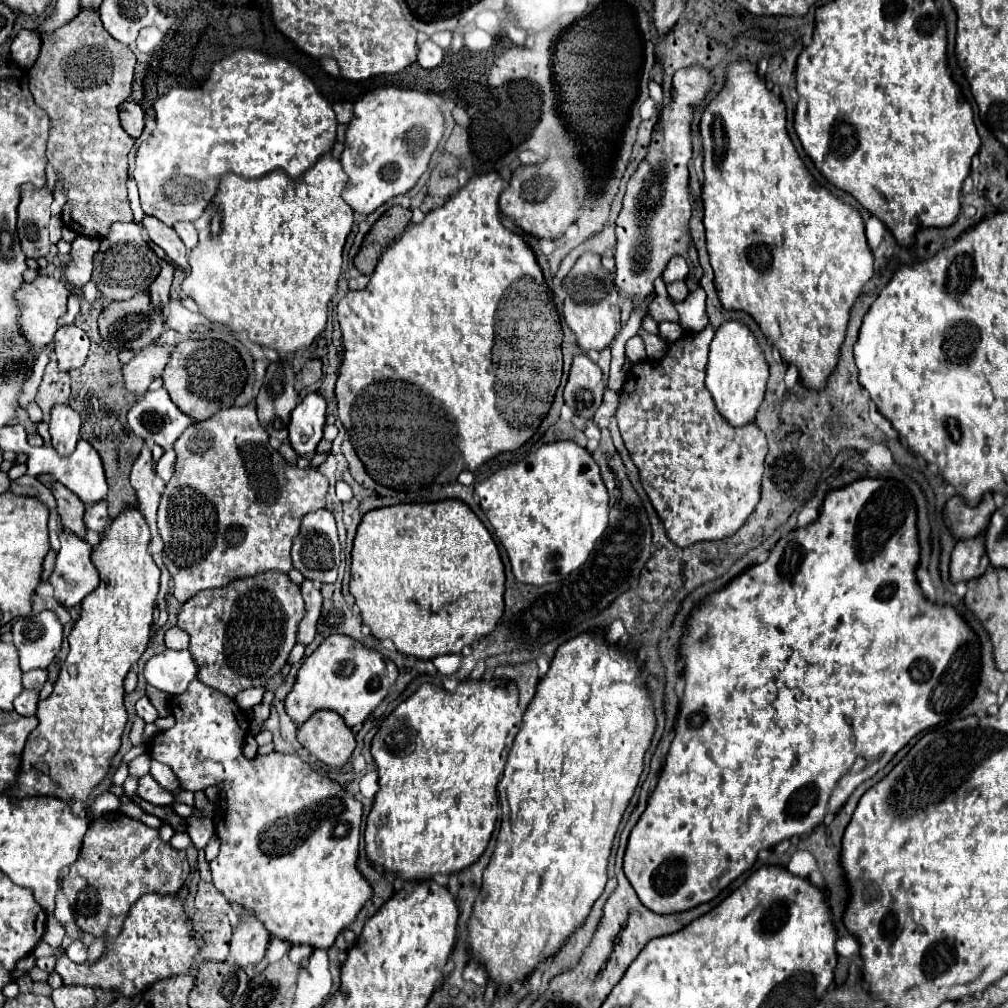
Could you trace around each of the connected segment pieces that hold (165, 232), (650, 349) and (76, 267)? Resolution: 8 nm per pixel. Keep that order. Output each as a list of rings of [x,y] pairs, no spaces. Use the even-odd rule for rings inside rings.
[[[143,217],[143,227],[147,231],[147,237],[159,245],[177,265],[181,265],[185,271],[189,269],[189,263],[187,263],[187,249],[185,245],[181,243],[181,239],[177,237],[177,233],[173,231],[173,227],[161,223],[159,219],[155,217]]]
[[[641,329],[637,335],[643,339],[645,349],[647,349],[647,357],[649,357],[649,359],[661,359],[661,357],[665,355],[667,345],[665,345],[665,343],[663,343],[663,341],[661,341],[657,335],[647,333],[645,329]]]
[[[83,235],[75,237],[71,243],[71,261],[65,267],[65,279],[75,291],[81,291],[85,283],[89,283],[93,271],[93,255],[97,253],[99,243],[101,239],[89,239]]]

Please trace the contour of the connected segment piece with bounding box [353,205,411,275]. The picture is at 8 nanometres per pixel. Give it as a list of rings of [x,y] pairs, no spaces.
[[[391,207],[387,209],[371,227],[371,231],[367,233],[359,253],[355,255],[355,267],[363,273],[363,275],[371,275],[377,259],[381,257],[383,249],[387,245],[391,245],[395,241],[397,235],[401,235],[407,227],[407,223],[411,223],[411,209],[405,207]]]

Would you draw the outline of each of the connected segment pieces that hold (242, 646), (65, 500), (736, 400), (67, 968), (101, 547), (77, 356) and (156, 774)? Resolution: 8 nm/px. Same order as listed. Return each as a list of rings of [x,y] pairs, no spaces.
[[[269,571],[253,579],[237,579],[217,591],[199,591],[185,601],[177,625],[191,637],[189,651],[199,665],[199,681],[233,699],[237,691],[265,685],[283,669],[295,645],[301,615],[299,585],[285,573],[279,577]]]
[[[57,481],[51,485],[51,493],[57,501],[57,511],[59,511],[59,517],[61,517],[63,525],[69,531],[73,531],[75,535],[85,537],[87,527],[83,523],[83,511],[85,511],[83,501],[75,493],[71,493],[65,485],[61,485]]]
[[[725,321],[709,349],[709,363],[707,363],[707,379],[705,385],[713,395],[713,401],[719,409],[719,413],[733,425],[741,427],[755,419],[755,413],[763,401],[765,385],[769,379],[769,365],[765,361],[765,355],[751,333],[751,329],[741,321]]]
[[[147,893],[131,907],[119,937],[109,943],[101,961],[97,961],[95,965],[77,965],[67,957],[67,953],[63,953],[57,959],[55,971],[61,975],[65,985],[117,989],[125,997],[137,995],[157,979],[189,973],[189,967],[193,965],[195,955],[199,951],[199,943],[193,931],[187,927],[185,919],[187,913],[183,909],[183,903],[177,901],[177,897],[161,897]]]
[[[127,509],[111,523],[103,541],[93,549],[91,561],[99,571],[101,585],[81,601],[81,617],[69,635],[71,651],[65,665],[61,665],[53,693],[47,699],[39,701],[39,709],[35,713],[39,725],[30,733],[23,749],[21,765],[17,771],[17,785],[9,787],[5,795],[15,799],[49,795],[69,805],[85,805],[93,789],[97,789],[109,775],[111,759],[119,753],[121,735],[127,723],[127,713],[123,707],[123,681],[149,645],[153,603],[159,593],[159,567],[147,553],[149,539],[151,535],[143,515],[137,509]]]
[[[77,325],[61,327],[55,333],[55,355],[61,371],[79,369],[89,353],[89,337]]]
[[[151,761],[151,771],[149,771],[149,773],[153,775],[153,779],[155,779],[155,781],[165,789],[165,791],[173,793],[175,789],[179,789],[179,783],[177,783],[177,779],[175,779],[173,771],[169,771],[163,763],[159,765],[159,763]]]

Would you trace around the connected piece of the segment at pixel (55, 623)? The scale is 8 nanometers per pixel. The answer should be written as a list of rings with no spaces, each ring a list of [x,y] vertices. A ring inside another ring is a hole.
[[[53,611],[21,617],[13,623],[13,645],[19,651],[21,671],[49,667],[63,643],[63,625]]]

